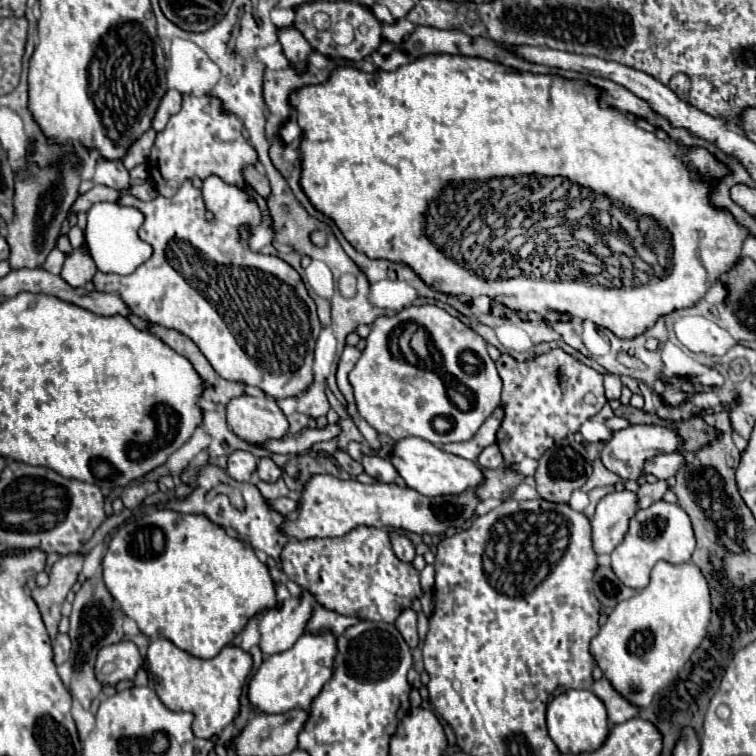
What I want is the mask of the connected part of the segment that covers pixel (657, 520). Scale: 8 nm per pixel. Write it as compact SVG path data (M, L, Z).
M664 500L652 504L646 510L638 510L630 520L630 530L622 544L618 544L612 552L612 570L630 588L642 590L648 586L650 570L658 560L668 560L672 564L688 562L696 546L696 538L692 532L692 524L688 514L678 504L668 504Z

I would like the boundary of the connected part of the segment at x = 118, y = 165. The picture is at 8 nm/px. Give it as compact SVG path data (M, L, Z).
M98 156L94 184L104 184L104 186L110 186L116 190L126 190L130 186L130 176L120 160L112 162L108 158Z

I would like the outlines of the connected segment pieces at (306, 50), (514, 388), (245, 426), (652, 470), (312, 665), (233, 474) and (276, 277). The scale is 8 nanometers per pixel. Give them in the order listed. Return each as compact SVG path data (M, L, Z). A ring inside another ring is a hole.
M296 26L280 28L278 40L280 40L282 50L284 50L286 58L290 60L290 64L294 64L300 72L304 72L308 54L312 52L312 46L308 46L308 40L300 34L300 30L296 30Z
M556 348L536 356L530 362L518 362L508 354L496 360L496 370L502 378L502 408L504 422L496 444L508 464L518 464L522 458L540 458L556 440L578 432L580 424L600 412L608 402L604 396L602 374L578 362L564 350Z
M242 394L226 406L230 430L252 446L264 446L268 440L280 440L288 434L288 420L272 398L254 398Z
M678 452L654 456L644 466L646 474L654 474L658 480L668 480L668 478L676 476L682 468L684 468L684 456Z
M330 628L320 630L318 634L304 634L298 642L280 654L266 656L258 672L254 674L248 686L248 698L254 708L266 714L282 714L292 708L310 708L316 694L332 678L332 666L336 658L336 636Z
M238 450L238 452L232 452L228 456L228 468L226 468L226 472L228 472L230 478L234 478L238 482L248 482L250 476L252 476L252 472L256 470L256 462L258 460L250 452Z
M208 176L202 184L202 190L196 188L192 180L188 180L172 198L156 196L154 200L142 202L130 196L128 192L122 192L118 204L134 206L146 216L138 234L142 240L152 244L154 254L130 276L110 276L104 272L96 272L92 282L98 292L118 294L136 316L188 336L208 358L212 368L226 380L240 380L244 384L258 386L272 398L296 396L312 384L314 344L320 332L316 304L308 296L300 274L290 264L280 258L266 258L264 254L254 254L240 238L240 226L248 226L250 230L254 230L262 222L262 212L258 204L248 198L242 188L228 186L222 178ZM206 208L214 214L214 222L206 222ZM226 322L240 322L240 342L230 332Z

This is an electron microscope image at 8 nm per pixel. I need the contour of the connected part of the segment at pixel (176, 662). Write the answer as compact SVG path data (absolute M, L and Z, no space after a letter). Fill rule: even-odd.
M158 638L154 640L150 646L148 646L148 654L146 654L146 662L156 678L156 684L154 684L154 690L158 694L158 698L164 702L164 706L168 706L168 710L172 712L192 712L194 714L194 724L192 724L192 730L198 738L212 738L212 736L218 736L230 722L234 722L234 718L238 716L240 712L240 694L242 694L242 688L246 684L246 678L252 670L252 656L250 652L244 652L242 648L238 646L224 646L222 652L210 660L202 660L202 658L196 658L184 650L180 650L178 646L174 646L170 640L166 638Z

